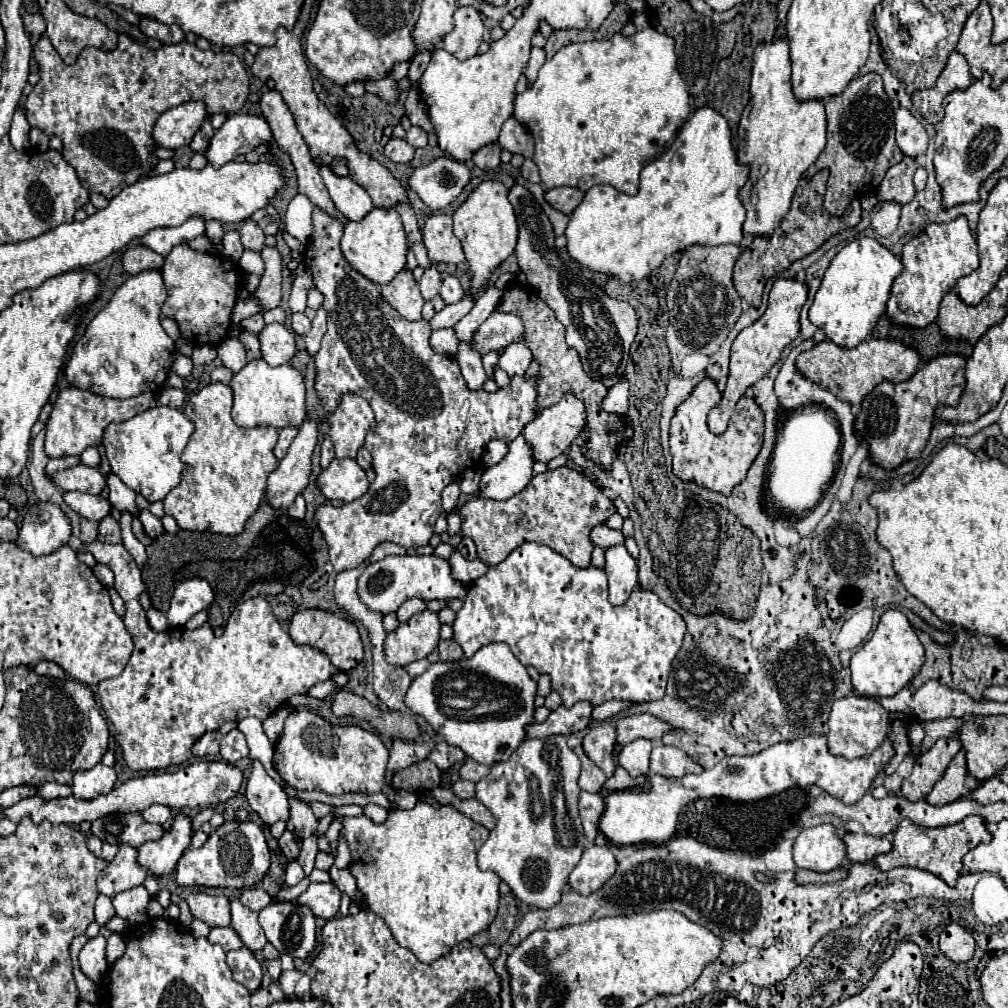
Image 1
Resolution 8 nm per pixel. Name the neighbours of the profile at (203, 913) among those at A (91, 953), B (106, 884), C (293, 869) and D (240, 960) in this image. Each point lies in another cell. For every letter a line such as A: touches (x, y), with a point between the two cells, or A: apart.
A: apart
B: apart
C: apart
D: apart

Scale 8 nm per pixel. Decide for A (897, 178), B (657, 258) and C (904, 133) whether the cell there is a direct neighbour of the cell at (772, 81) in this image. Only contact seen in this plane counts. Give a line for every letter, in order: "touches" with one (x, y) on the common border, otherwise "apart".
A: apart
B: touches (744, 185)
C: apart

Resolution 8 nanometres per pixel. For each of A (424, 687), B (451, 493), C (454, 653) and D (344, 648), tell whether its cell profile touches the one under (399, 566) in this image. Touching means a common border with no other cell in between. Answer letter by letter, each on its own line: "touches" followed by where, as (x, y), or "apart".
A: apart
B: apart
C: apart
D: apart

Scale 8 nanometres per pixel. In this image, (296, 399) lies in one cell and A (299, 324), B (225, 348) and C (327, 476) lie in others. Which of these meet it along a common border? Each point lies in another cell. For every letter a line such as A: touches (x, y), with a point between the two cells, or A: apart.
A: apart
B: touches (241, 368)
C: apart

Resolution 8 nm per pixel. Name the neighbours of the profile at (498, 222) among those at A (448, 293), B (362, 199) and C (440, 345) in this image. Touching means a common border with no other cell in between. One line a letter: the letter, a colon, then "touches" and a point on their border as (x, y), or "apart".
A: touches (457, 300)
B: apart
C: touches (442, 328)

